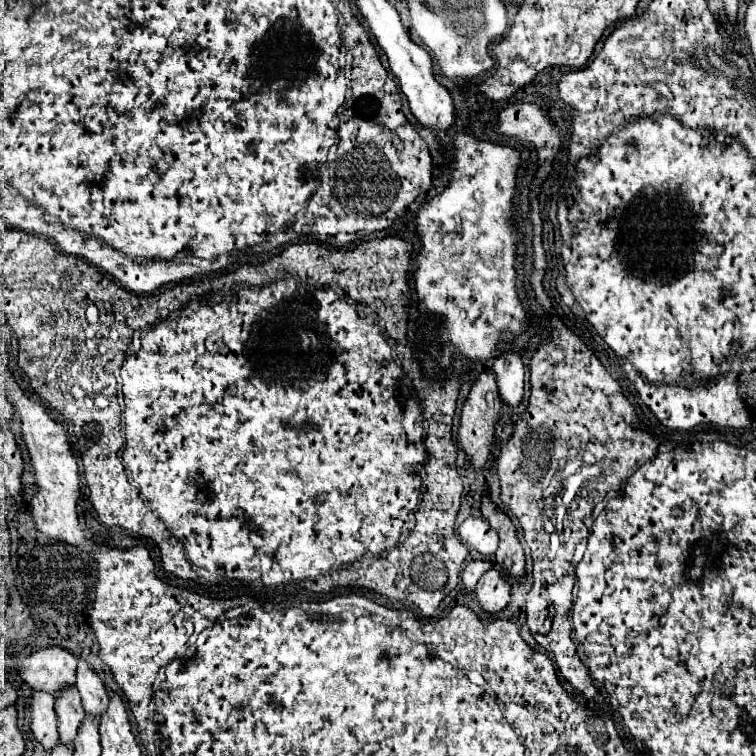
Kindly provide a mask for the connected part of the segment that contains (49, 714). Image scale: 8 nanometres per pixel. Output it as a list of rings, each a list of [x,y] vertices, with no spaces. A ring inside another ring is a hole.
[[[33,693],[31,703],[31,731],[45,751],[51,751],[59,743],[57,715],[53,709],[55,699],[47,693]]]

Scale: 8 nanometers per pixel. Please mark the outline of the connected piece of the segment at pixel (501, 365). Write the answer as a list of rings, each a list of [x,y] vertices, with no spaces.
[[[507,349],[495,357],[491,369],[497,373],[499,395],[509,407],[517,407],[523,399],[525,365],[515,349]]]

